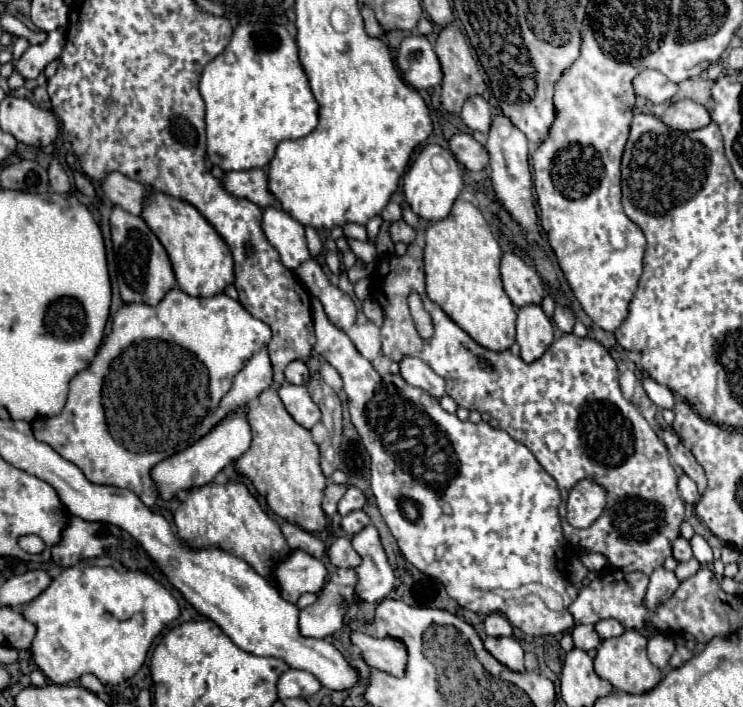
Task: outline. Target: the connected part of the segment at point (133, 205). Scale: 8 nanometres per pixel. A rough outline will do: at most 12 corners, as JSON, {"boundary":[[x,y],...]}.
{"boundary":[[109,173],[103,197],[141,215],[147,187]]}

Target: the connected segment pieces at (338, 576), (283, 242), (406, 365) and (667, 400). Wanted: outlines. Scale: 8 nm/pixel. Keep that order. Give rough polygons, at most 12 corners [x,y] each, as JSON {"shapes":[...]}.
{"shapes":[[[353,569],[329,575],[299,615],[301,635],[323,639],[357,599]],[[265,207],[261,229],[287,269],[311,257],[305,229],[289,213]],[[405,357],[401,377],[435,399],[445,379],[417,357]],[[653,379],[643,387],[657,407],[673,409],[675,395]]]}

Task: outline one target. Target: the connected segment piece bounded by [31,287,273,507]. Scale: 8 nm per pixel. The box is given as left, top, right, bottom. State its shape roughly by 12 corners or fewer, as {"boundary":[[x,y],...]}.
{"boundary":[[223,293],[123,305],[35,439],[147,507],[151,469],[271,387]]}

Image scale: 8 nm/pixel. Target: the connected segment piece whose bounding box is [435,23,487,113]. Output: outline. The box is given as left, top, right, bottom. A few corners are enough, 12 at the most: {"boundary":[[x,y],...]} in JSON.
{"boundary":[[451,23],[435,53],[443,67],[441,103],[461,113],[469,95],[487,85],[467,45]]}

